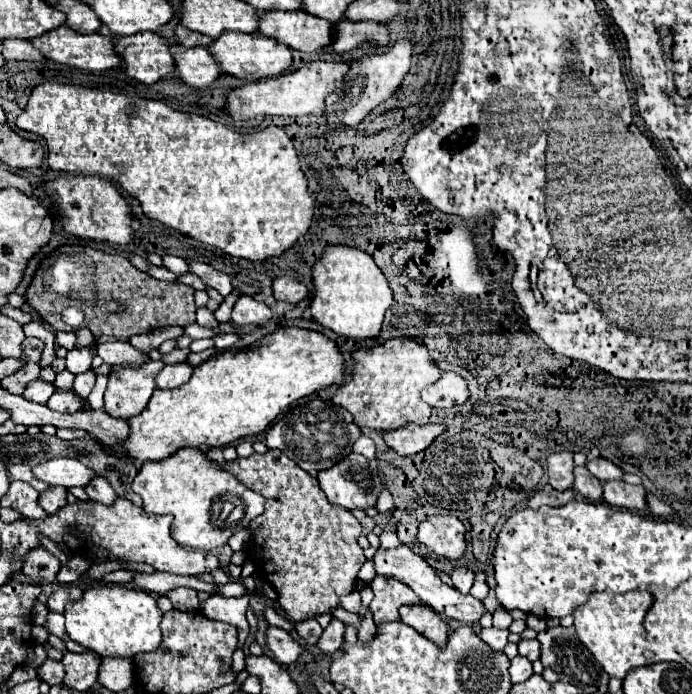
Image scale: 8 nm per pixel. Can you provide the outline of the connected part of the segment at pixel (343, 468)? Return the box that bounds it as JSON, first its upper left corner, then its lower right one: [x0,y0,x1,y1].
[316,452,384,510]

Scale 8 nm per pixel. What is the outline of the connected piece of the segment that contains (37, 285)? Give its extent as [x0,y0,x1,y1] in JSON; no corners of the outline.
[24,246,196,340]

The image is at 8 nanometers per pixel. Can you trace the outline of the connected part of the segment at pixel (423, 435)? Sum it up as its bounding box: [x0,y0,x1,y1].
[382,424,444,456]

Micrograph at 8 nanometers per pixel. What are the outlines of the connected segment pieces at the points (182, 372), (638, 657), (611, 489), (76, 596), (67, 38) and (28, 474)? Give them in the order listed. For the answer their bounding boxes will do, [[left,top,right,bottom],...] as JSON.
[[156,364,192,390],[574,590,662,678],[604,480,648,514],[46,586,84,614],[28,26,120,70],[7,462,50,492]]

